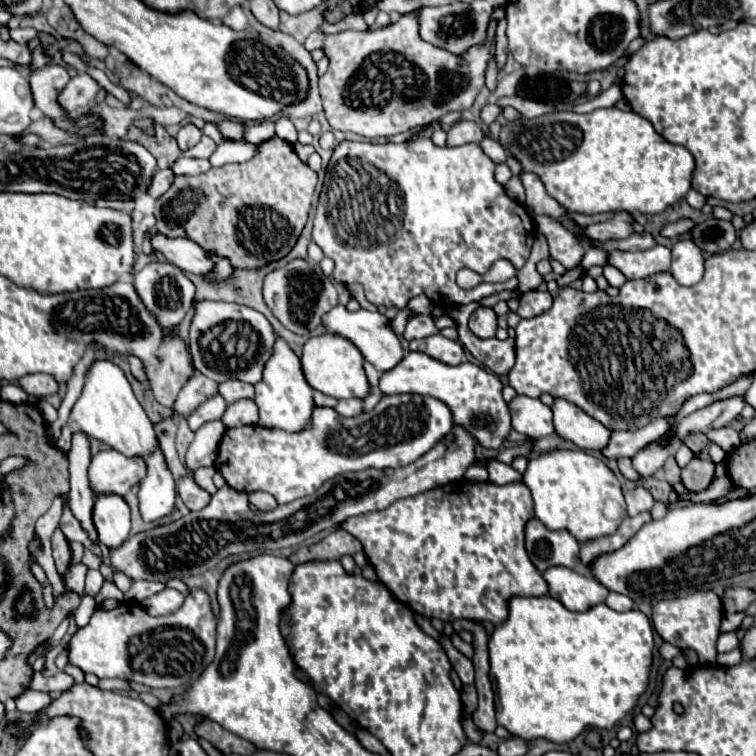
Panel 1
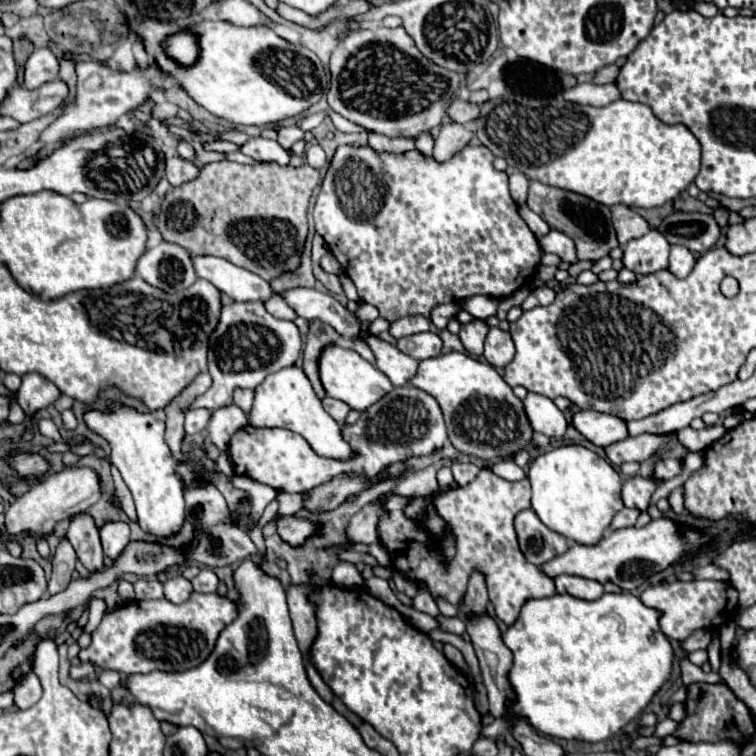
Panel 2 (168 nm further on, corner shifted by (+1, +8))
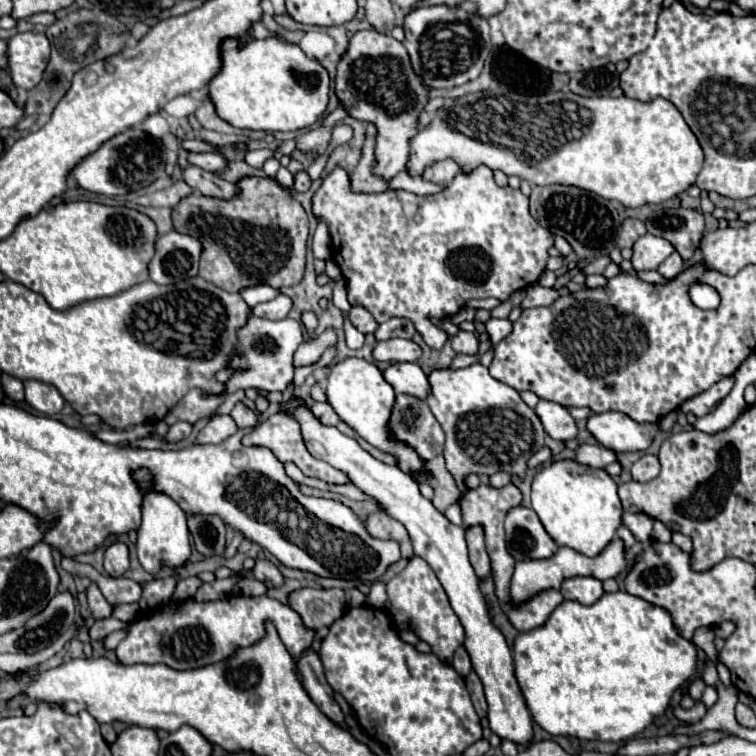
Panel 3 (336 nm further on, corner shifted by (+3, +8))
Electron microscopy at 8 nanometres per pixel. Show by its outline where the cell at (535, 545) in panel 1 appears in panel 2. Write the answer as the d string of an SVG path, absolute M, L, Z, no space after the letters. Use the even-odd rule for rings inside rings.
M523 510L517 514L515 530L521 552L535 566L543 566L545 562L567 552L569 548L567 538L559 532L549 530L533 510Z

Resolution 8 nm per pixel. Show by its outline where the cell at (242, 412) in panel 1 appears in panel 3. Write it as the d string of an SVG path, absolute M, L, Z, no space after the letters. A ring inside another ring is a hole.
M217 416L197 432L195 444L221 444L235 432L237 432L237 424L233 422L231 416Z

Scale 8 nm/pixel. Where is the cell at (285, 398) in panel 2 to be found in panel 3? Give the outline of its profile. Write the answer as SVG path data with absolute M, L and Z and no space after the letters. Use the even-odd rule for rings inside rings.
M291 400L291 402L283 402L281 404L283 410L291 410L293 418L301 424L301 432L307 444L307 450L331 464L333 468L341 470L347 474L347 478L351 480L351 484L355 484L361 492L365 492L367 496L371 496L379 508L383 508L389 516L393 516L395 520L399 520L411 538L413 544L413 552L415 556L421 556L435 572L435 576L439 578L441 586L445 588L449 602L453 606L453 612L459 616L465 632L467 632L467 640L465 640L465 648L471 656L473 668L479 674L483 686L485 686L485 696L487 696L487 704L489 704L489 726L491 730L499 736L499 738L507 738L511 742L517 744L525 744L533 738L533 726L531 726L531 714L525 706L525 698L521 694L521 688L517 684L515 672L513 672L513 658L511 658L511 650L503 638L503 634L493 626L493 620L489 618L489 610L485 604L485 598L479 590L479 580L473 572L473 566L469 562L467 556L467 544L465 544L465 530L463 526L455 526L451 524L433 504L431 500L423 498L419 492L417 482L407 476L405 472L401 472L397 466L389 466L377 458L373 458L369 452L365 452L355 438L349 438L345 434L341 434L337 428L331 426L323 426L309 408L299 406L299 400Z

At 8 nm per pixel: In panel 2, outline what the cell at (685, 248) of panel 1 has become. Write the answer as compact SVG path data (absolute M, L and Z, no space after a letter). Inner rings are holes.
M671 246L671 256L669 256L669 270L677 278L687 278L697 264L697 258L693 252L687 252L687 248Z

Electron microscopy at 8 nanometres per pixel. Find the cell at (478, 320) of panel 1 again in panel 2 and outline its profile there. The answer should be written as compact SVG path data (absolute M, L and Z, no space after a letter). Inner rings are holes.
M471 320L469 324L463 324L461 326L461 332L459 332L459 338L463 342L463 346L467 348L469 354L477 354L481 356L483 354L483 342L487 338L487 332L489 332L489 326L485 320Z

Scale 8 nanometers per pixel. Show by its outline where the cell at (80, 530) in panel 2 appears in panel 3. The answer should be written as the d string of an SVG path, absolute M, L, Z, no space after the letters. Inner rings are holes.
M91 584L87 590L87 600L89 600L89 610L93 620L103 620L113 614L113 606L103 598L101 590L97 584Z

